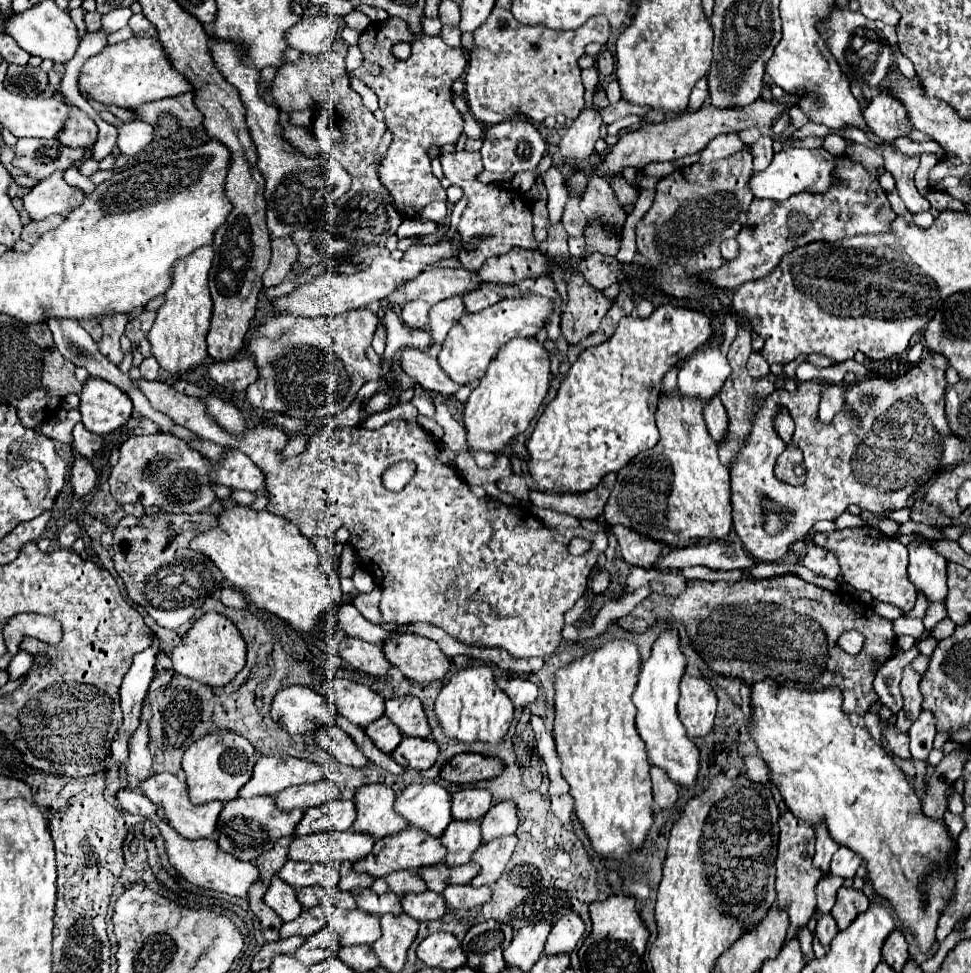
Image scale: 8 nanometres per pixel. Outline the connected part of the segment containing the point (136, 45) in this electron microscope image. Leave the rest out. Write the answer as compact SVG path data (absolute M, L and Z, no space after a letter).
M135 36L91 56L79 74L79 88L93 100L109 106L135 106L193 90L193 86L189 86L173 66L169 66L169 58L165 58L165 50L161 50L161 42L157 42L157 38Z

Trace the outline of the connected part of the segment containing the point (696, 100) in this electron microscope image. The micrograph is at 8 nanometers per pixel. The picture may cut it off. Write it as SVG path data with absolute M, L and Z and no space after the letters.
M705 76L705 78L701 78L701 80L697 82L697 86L693 86L689 106L691 106L693 110L697 110L697 108L701 108L701 106L707 102L707 98L709 98L709 86L707 86L707 76Z

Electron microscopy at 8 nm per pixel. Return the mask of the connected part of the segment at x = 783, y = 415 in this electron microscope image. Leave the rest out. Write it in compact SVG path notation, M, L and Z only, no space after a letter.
M785 410L775 416L775 428L777 428L777 434L781 436L781 440L785 444L789 444L791 436L793 436L793 418Z

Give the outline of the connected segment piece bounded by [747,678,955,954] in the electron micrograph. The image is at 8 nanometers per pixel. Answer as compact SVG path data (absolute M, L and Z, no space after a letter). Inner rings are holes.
M765 678L761 682L755 682L751 686L751 708L753 714L747 724L747 732L751 740L757 744L761 758L765 760L771 782L781 792L787 808L797 816L807 820L809 824L817 824L823 820L833 840L841 846L851 848L863 858L863 864L869 872L869 880L877 894L887 898L899 920L905 928L911 930L915 936L919 950L929 952L935 940L935 928L937 920L941 916L943 906L949 902L953 894L953 856L955 848L951 842L951 836L943 822L935 822L927 818L921 812L921 800L911 790L911 784L907 782L905 774L897 768L893 758L881 748L871 734L851 724L849 716L843 712L843 694L839 688L825 688L817 692L803 692L797 688L785 688L777 682ZM945 858L951 858L951 870L947 878L939 876L939 870L929 878L927 886L927 904L921 900L919 882L923 880L923 870L929 870L931 866L941 866Z

